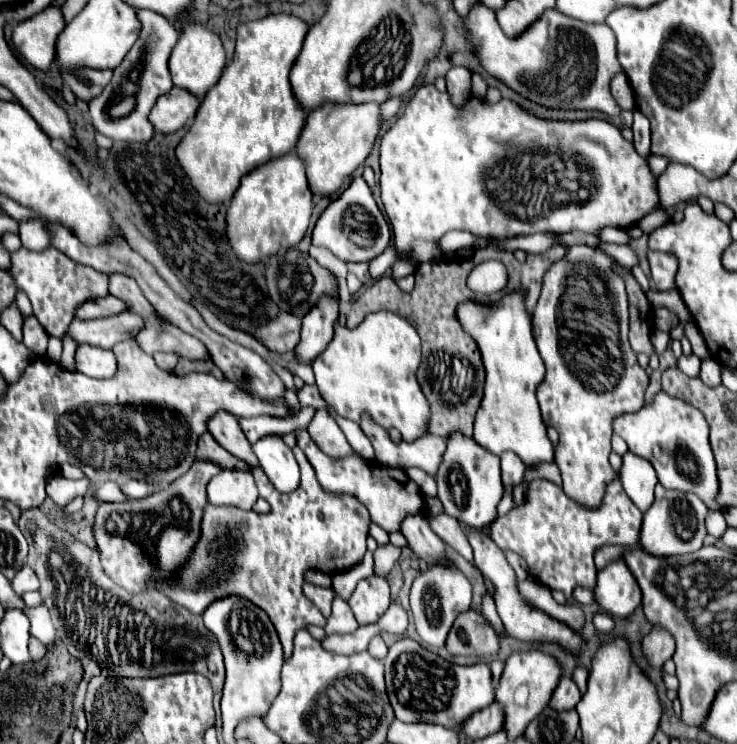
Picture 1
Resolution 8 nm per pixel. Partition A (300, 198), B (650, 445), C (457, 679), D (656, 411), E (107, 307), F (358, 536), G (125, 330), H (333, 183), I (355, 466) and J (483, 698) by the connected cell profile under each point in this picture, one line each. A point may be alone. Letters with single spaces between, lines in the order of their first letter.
A
B D
C J
E
F
G
H
I

